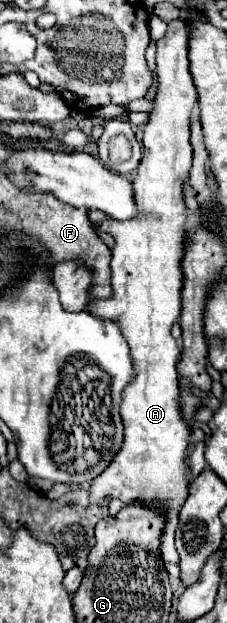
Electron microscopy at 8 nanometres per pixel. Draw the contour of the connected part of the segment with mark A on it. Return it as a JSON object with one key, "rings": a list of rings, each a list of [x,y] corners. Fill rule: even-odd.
{"rings":[[[184,18],[172,20],[168,24],[166,36],[158,40],[158,52],[156,52],[156,74],[158,74],[158,92],[156,92],[156,104],[150,112],[150,120],[144,130],[144,156],[138,168],[138,176],[134,180],[134,192],[136,192],[136,206],[144,216],[138,216],[136,220],[112,220],[108,218],[100,230],[108,232],[116,238],[116,244],[112,248],[112,288],[114,296],[110,299],[94,299],[88,304],[88,312],[100,318],[114,318],[120,322],[124,338],[128,340],[134,368],[136,368],[136,380],[124,388],[124,400],[122,400],[122,420],[124,420],[124,444],[120,454],[112,460],[108,470],[104,470],[96,480],[92,480],[90,486],[90,500],[92,504],[102,504],[106,498],[120,498],[122,504],[130,502],[144,502],[144,504],[168,504],[168,528],[164,528],[164,544],[162,544],[162,556],[164,564],[168,568],[168,574],[172,580],[180,578],[180,556],[174,548],[174,530],[178,524],[178,510],[182,502],[188,496],[188,452],[190,452],[190,428],[180,416],[178,408],[178,374],[176,374],[176,362],[180,356],[180,348],[176,340],[170,336],[172,324],[180,316],[180,288],[182,288],[182,276],[180,276],[180,244],[184,242],[184,228],[186,222],[186,204],[182,196],[182,180],[188,174],[192,166],[192,146],[190,146],[190,112],[194,110],[198,102],[198,94],[192,82],[190,74],[190,60],[188,60],[188,40],[190,40],[190,22]]]}

